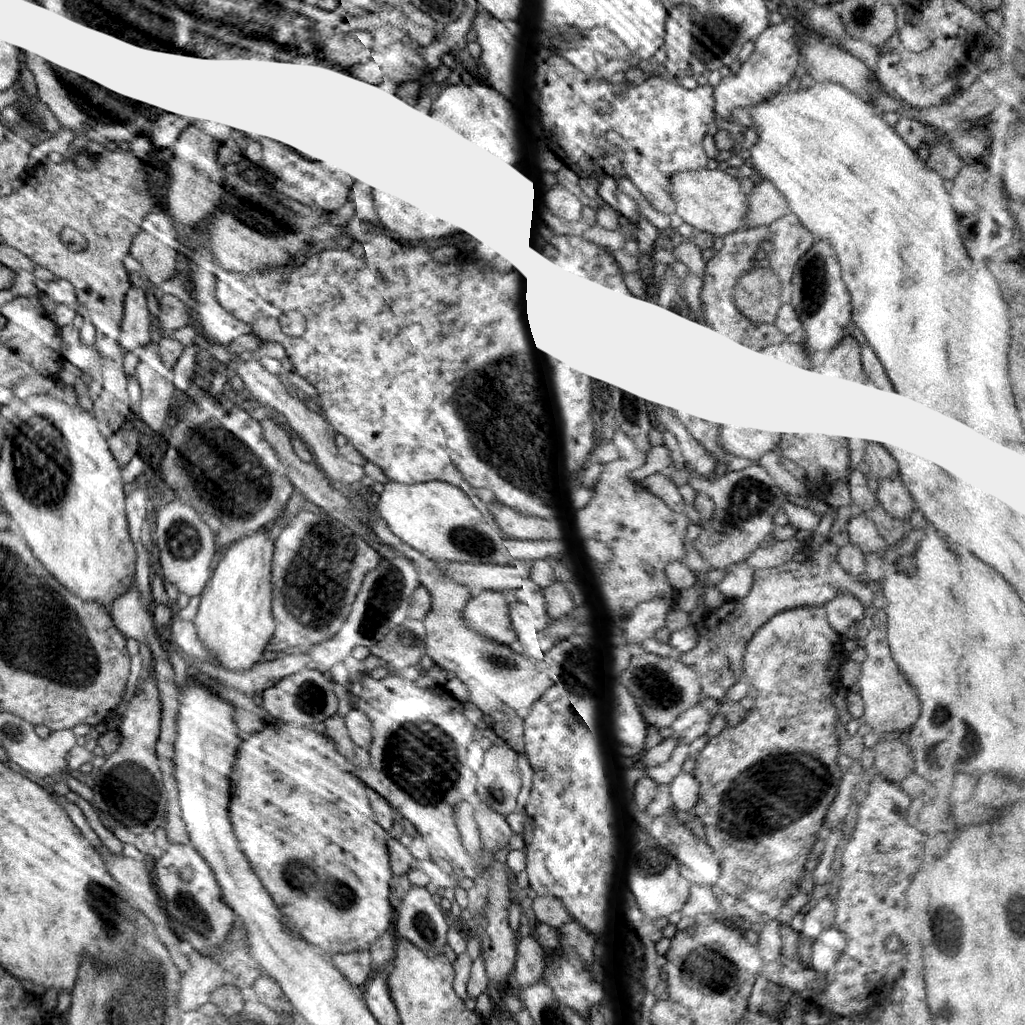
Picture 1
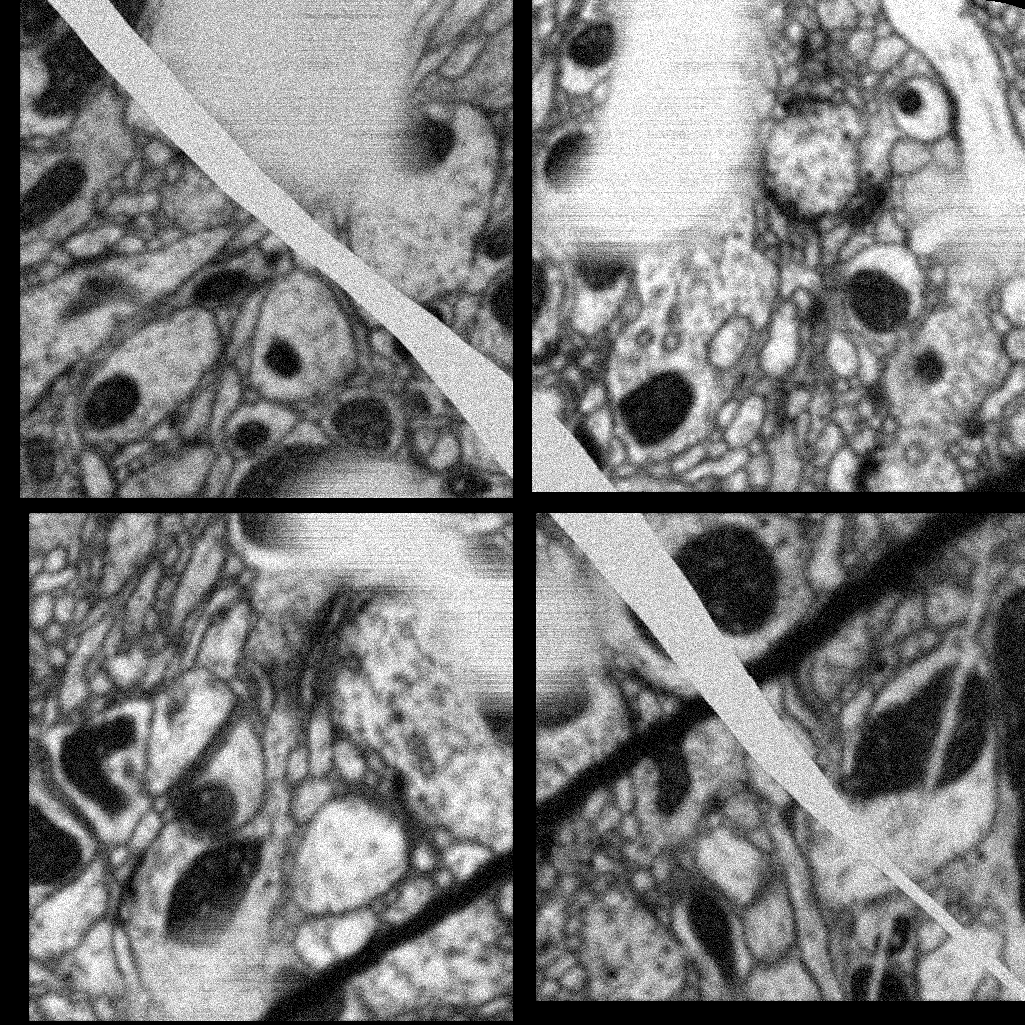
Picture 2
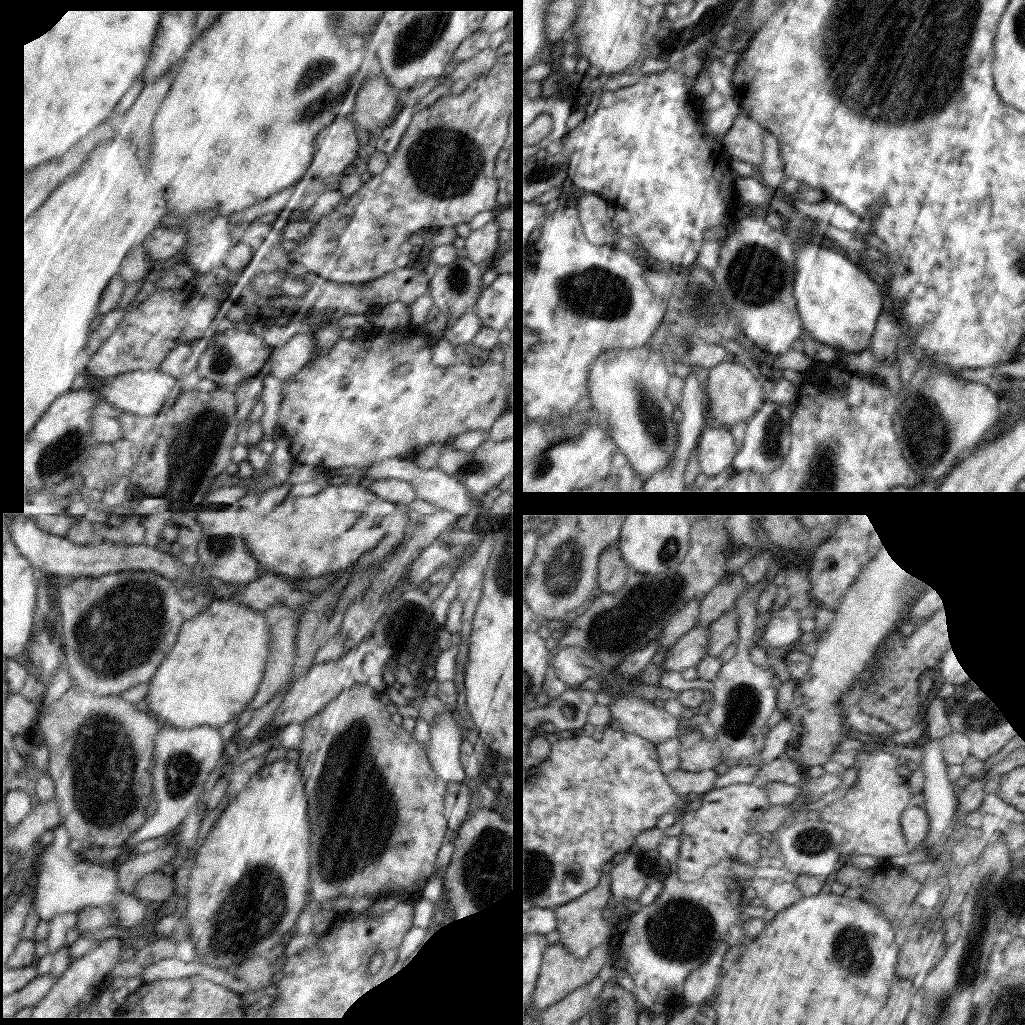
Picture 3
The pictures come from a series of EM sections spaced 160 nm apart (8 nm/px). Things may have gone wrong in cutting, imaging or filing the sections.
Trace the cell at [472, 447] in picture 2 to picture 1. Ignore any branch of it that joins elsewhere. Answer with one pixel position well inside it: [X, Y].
[486, 617]

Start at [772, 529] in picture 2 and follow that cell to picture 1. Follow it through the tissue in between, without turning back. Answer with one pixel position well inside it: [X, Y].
[631, 521]

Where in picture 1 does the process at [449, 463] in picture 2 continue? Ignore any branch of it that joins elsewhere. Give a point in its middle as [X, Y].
[502, 680]

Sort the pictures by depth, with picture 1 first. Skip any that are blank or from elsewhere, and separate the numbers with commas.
1, 3, 2

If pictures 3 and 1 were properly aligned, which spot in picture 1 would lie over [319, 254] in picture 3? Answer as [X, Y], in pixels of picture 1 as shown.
[815, 633]

